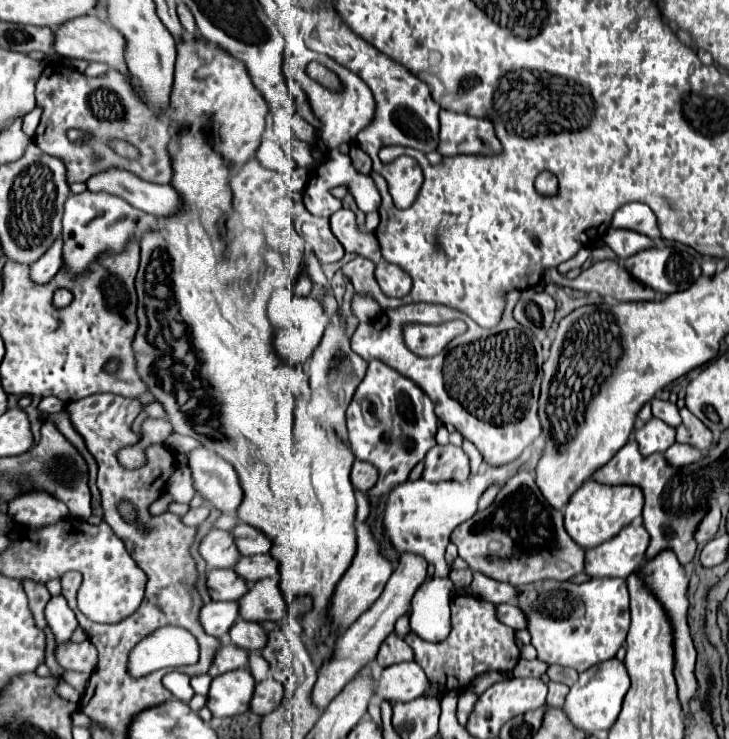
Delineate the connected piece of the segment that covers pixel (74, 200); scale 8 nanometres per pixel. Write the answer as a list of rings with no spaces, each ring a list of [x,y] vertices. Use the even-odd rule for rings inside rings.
[[[82,192],[70,194],[64,204],[64,220],[62,220],[62,240],[64,240],[64,264],[80,274],[88,268],[88,264],[98,258],[102,252],[120,252],[124,250],[130,238],[140,238],[142,232],[158,228],[158,218],[144,214],[132,208],[126,200],[106,194],[106,192]]]

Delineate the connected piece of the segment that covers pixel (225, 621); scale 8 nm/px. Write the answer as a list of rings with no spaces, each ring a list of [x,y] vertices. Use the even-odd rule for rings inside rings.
[[[208,602],[200,610],[200,622],[208,634],[222,638],[230,632],[230,626],[240,618],[238,602]]]

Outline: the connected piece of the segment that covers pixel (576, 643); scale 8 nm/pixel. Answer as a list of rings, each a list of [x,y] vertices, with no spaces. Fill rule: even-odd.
[[[596,578],[582,584],[544,580],[532,582],[524,586],[518,596],[518,606],[524,610],[528,618],[528,632],[532,634],[532,646],[538,650],[538,658],[548,664],[560,664],[574,668],[578,672],[586,672],[590,666],[606,662],[616,656],[618,648],[626,642],[626,632],[630,626],[630,608],[628,608],[628,588],[622,578]]]

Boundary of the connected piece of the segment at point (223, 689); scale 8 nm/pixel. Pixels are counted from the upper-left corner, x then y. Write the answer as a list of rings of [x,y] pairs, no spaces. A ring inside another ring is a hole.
[[[248,668],[222,674],[212,680],[206,706],[216,718],[230,718],[244,714],[250,708],[254,686],[256,682]]]

